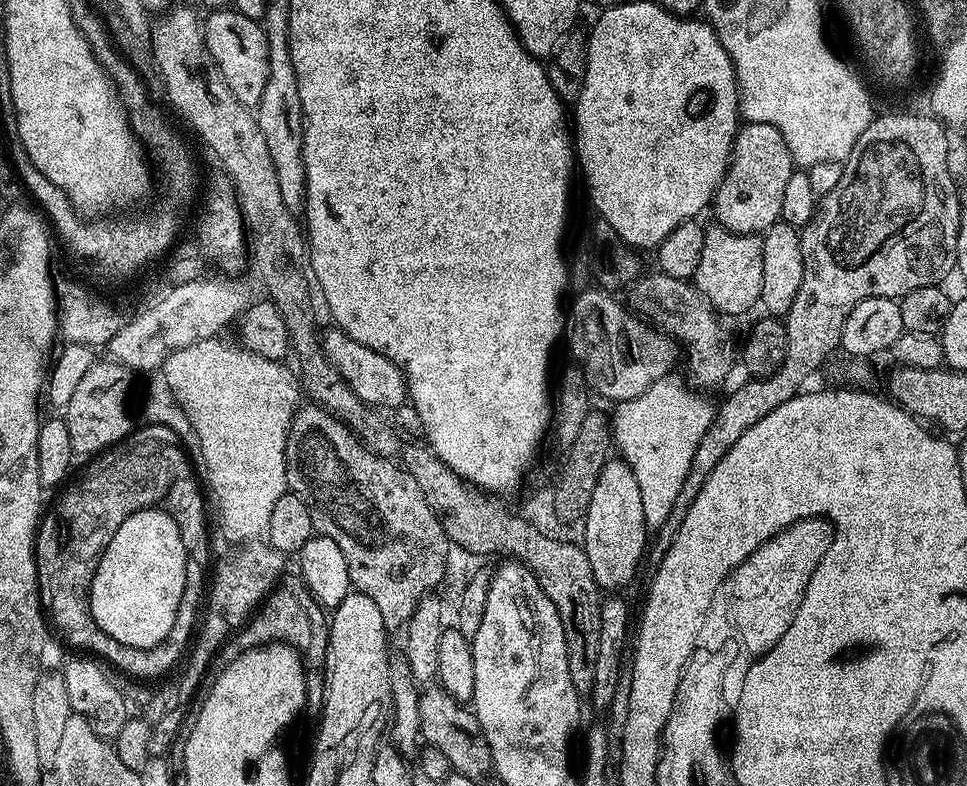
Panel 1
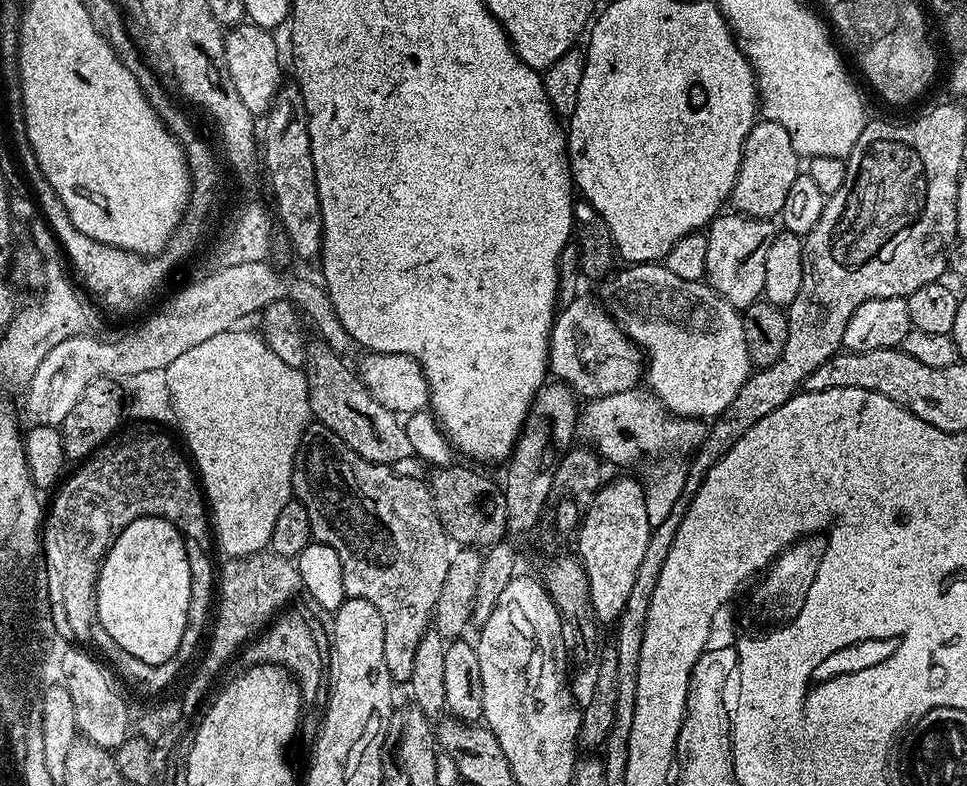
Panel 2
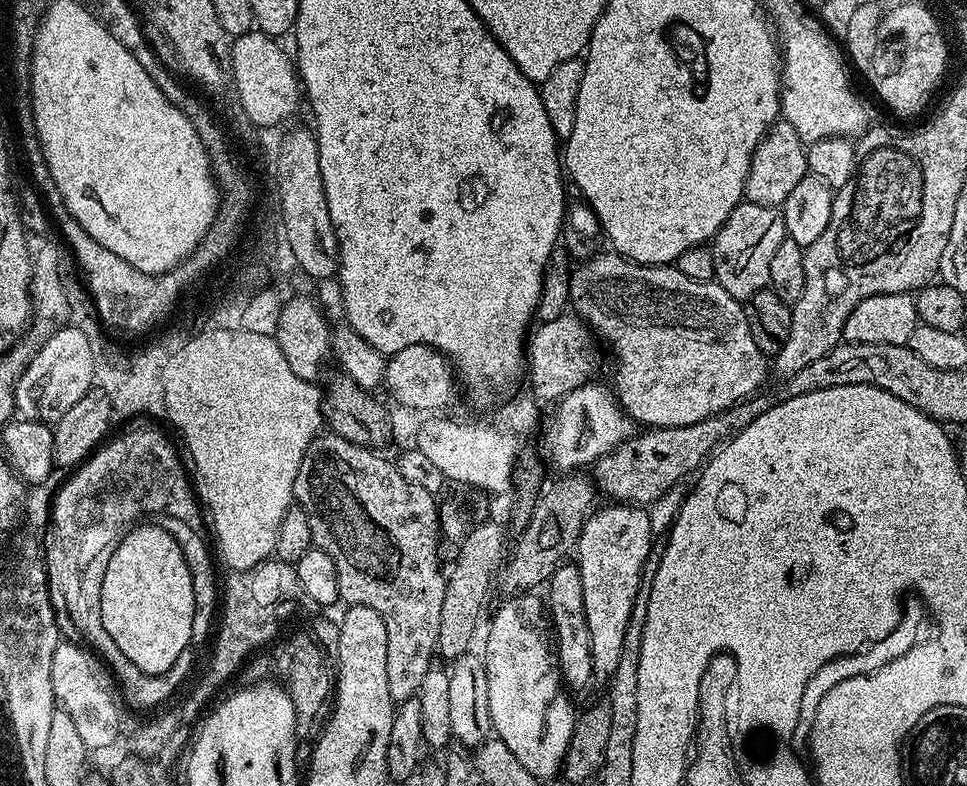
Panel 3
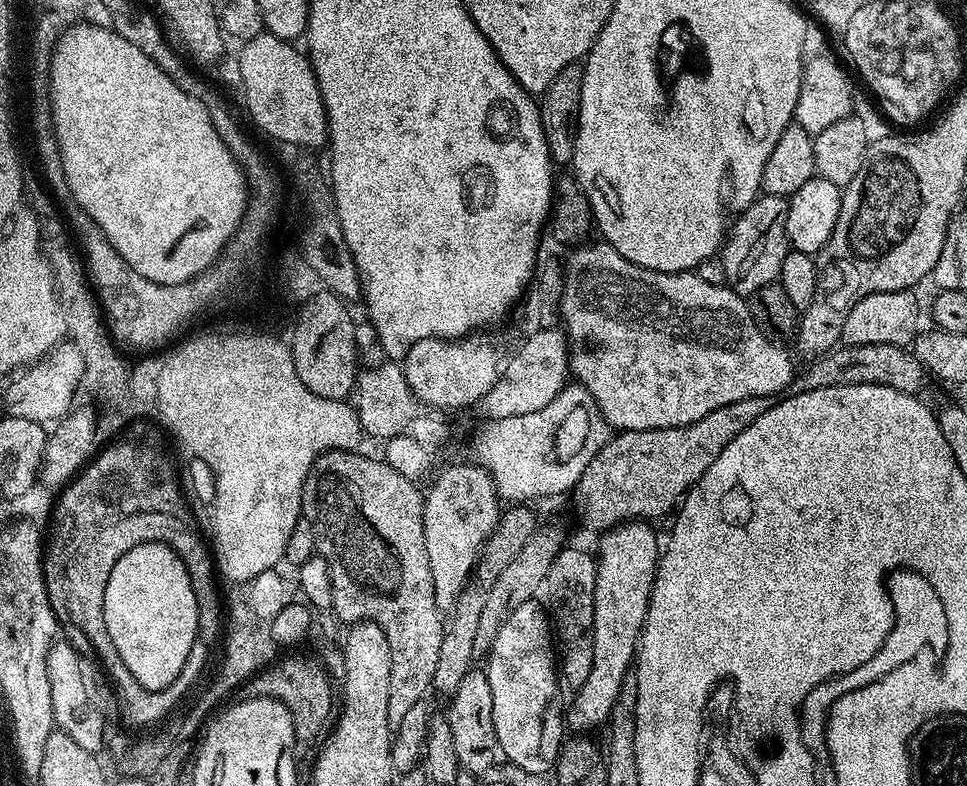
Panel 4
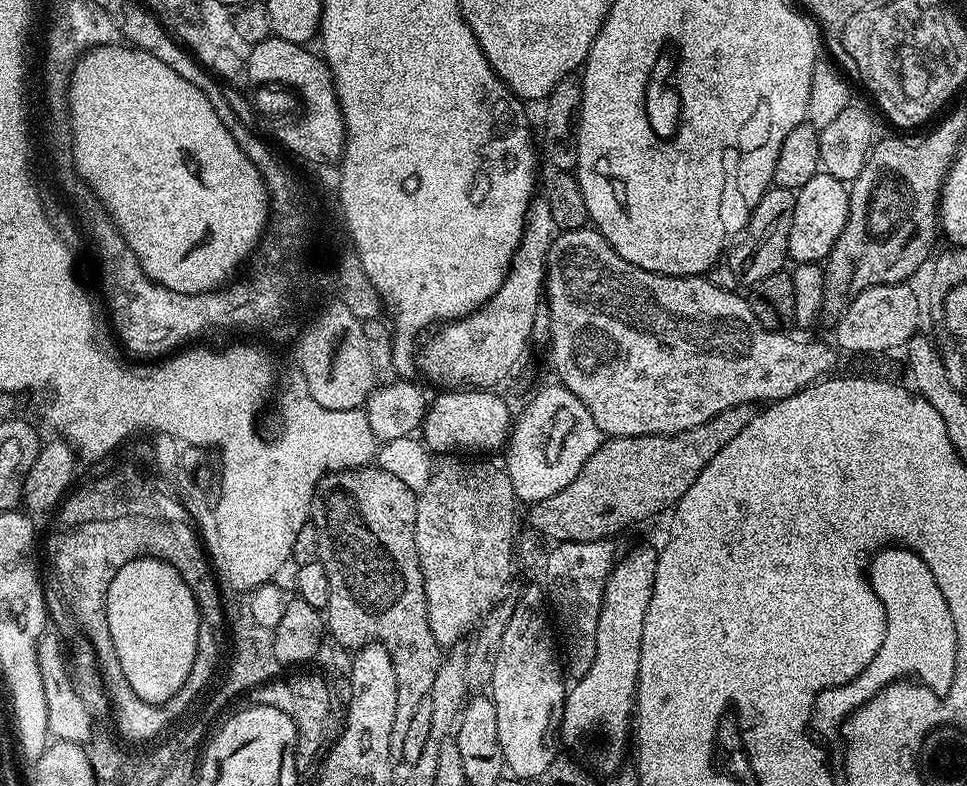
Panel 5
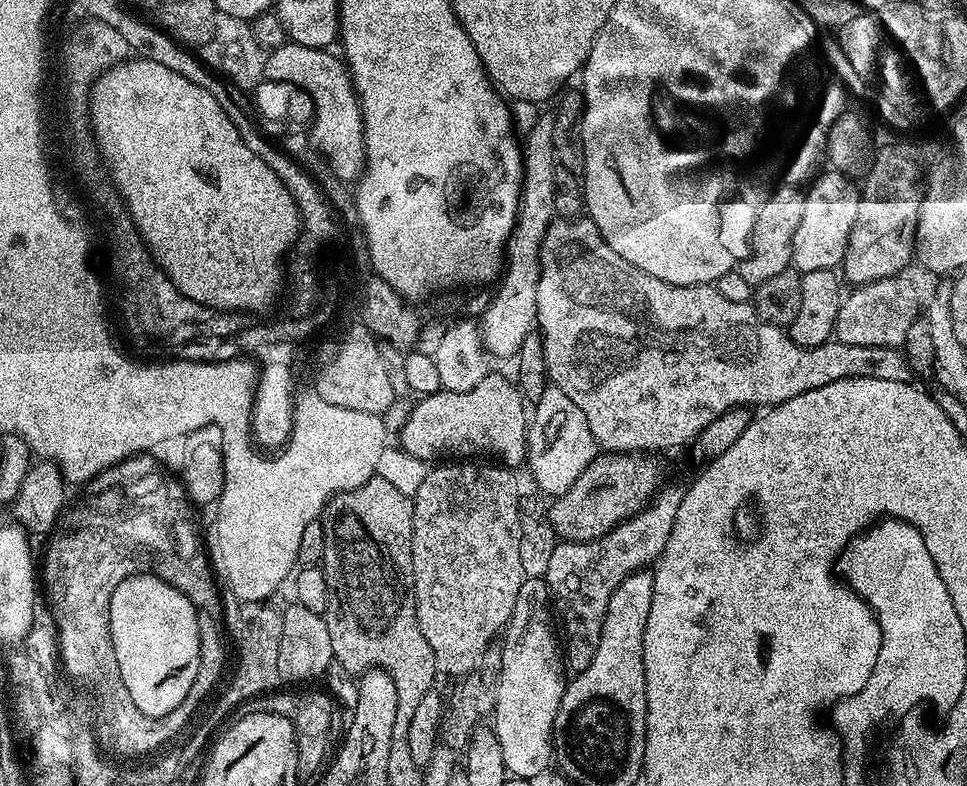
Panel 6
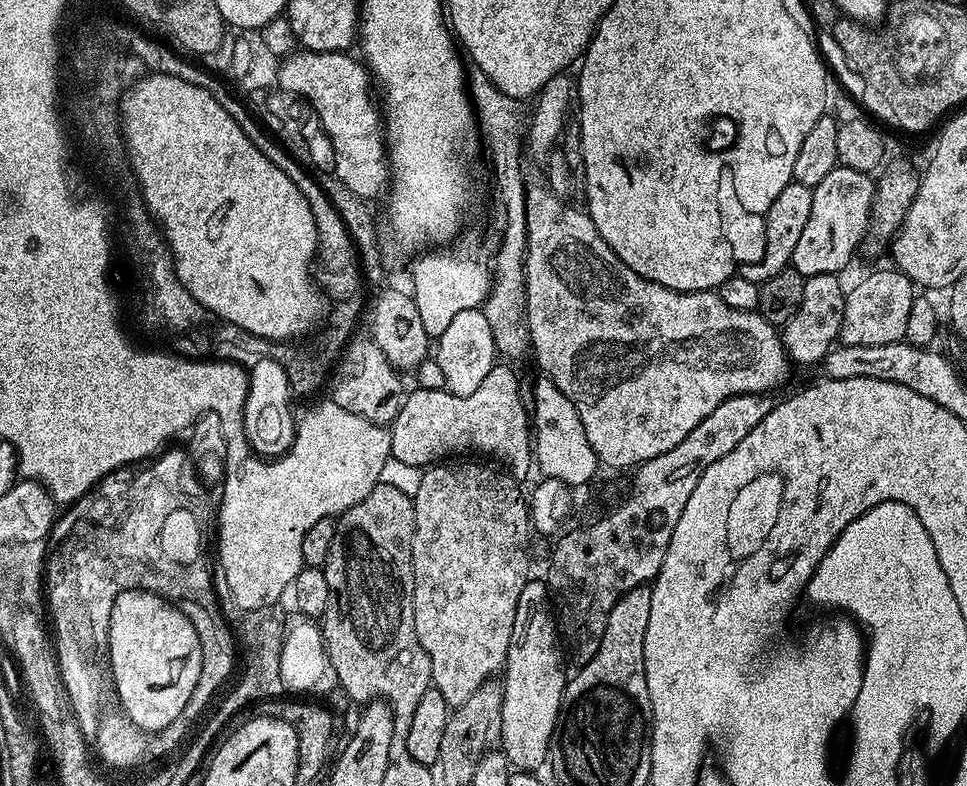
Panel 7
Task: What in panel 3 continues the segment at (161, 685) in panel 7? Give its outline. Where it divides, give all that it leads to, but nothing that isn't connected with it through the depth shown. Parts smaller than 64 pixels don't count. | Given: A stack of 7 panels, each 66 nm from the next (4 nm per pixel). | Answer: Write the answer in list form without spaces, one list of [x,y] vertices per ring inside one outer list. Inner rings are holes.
[[[141,523],[128,532],[124,537],[124,541],[116,547],[114,554],[110,558],[110,566],[106,570],[104,581],[102,582],[102,626],[106,626],[106,634],[110,634],[110,638],[114,638],[114,642],[118,642],[118,650],[122,650],[122,654],[126,654],[126,658],[130,658],[130,662],[134,666],[138,666],[140,672],[144,673],[145,676],[160,676],[168,672],[174,663],[177,662],[178,654],[182,654],[182,650],[186,650],[193,643],[191,627],[194,626],[196,600],[191,572],[187,568],[186,560],[178,542],[159,523],[147,523]]]

